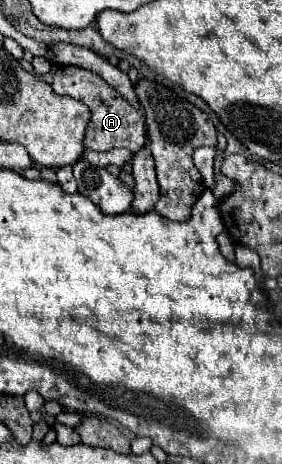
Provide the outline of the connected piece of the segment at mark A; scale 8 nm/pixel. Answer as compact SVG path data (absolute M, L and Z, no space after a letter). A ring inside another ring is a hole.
M75 65L57 67L53 73L51 87L55 93L69 95L89 107L91 119L89 119L87 131L85 131L85 147L87 149L109 151L115 147L125 147L125 149L137 153L139 149L145 147L145 119L143 119L143 115L137 113L137 109L133 109L129 103L125 103L125 99L121 99L121 95L117 95L117 91L113 91L113 87L109 87L109 83L103 81L97 73L83 69L83 67L75 67Z

